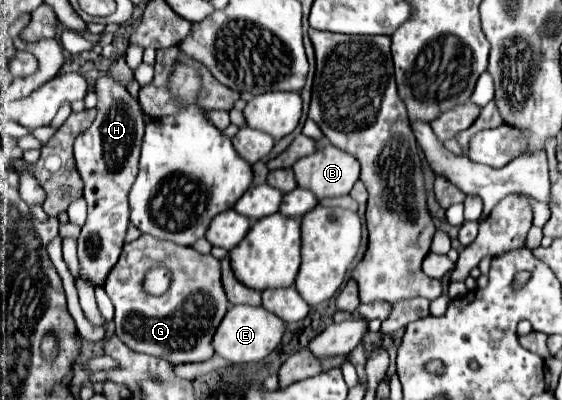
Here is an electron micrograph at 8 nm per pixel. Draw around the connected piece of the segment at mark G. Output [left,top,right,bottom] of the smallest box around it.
[105,234,229,364]

